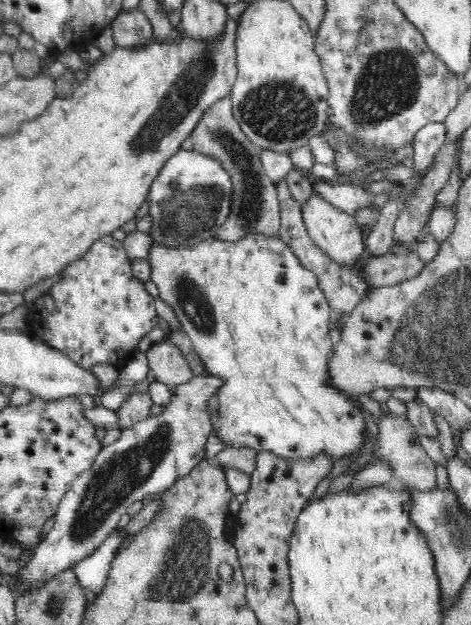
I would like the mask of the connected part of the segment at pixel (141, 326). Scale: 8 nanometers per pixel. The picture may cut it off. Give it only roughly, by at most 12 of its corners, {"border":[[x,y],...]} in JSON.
{"border":[[97,239],[29,307],[27,334],[89,372],[129,358],[155,300]]}

